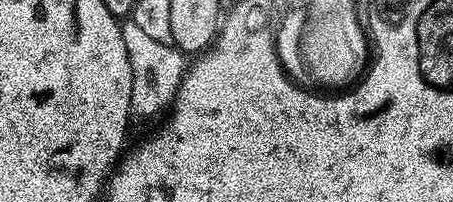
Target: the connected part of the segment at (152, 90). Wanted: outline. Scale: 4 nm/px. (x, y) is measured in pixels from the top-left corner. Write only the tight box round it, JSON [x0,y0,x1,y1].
[121,20,188,118]

